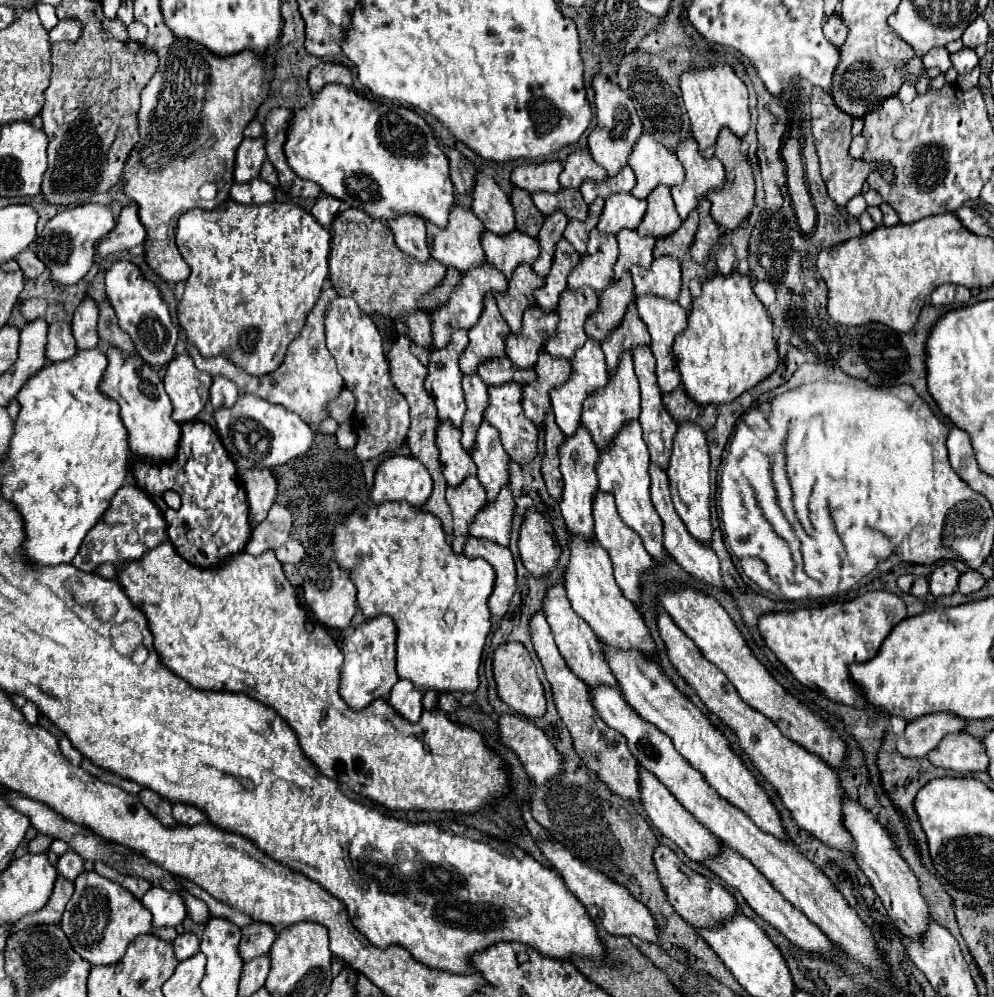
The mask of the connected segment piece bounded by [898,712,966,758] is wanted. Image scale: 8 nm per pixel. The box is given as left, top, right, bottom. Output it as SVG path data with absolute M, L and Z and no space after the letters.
M938 712L918 718L906 724L904 736L898 738L898 752L906 758L922 758L926 756L946 734L962 732L966 720L950 714Z

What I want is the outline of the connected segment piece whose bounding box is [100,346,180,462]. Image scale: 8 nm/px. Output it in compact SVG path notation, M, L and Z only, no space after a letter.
M106 348L108 368L100 390L114 398L120 406L122 424L128 430L128 444L134 458L146 458L154 462L170 462L174 452L178 452L180 426L170 418L172 404L164 392L162 378L140 358L126 356L118 348Z

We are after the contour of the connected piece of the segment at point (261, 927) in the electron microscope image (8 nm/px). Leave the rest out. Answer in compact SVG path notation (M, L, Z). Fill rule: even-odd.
M252 922L250 926L242 928L240 954L242 954L244 962L270 954L270 948L272 948L274 940L276 940L276 930L270 924Z

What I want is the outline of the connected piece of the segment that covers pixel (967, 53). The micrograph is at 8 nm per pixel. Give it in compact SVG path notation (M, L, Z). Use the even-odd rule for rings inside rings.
M962 48L960 52L952 54L952 66L956 68L958 74L970 72L976 64L978 64L978 56L976 56L976 52L970 50L970 48Z

